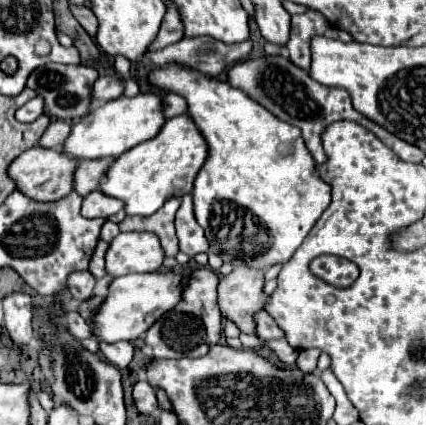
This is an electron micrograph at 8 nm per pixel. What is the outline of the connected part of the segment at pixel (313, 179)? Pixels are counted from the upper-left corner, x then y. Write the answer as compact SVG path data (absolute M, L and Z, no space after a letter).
M156 68L150 82L158 88L180 92L188 100L188 114L210 146L210 156L198 172L192 190L194 214L206 232L210 250L232 266L250 266L256 270L288 262L330 206L330 186L320 178L300 130L272 116L264 106L252 102L250 96L244 96L244 92L232 88L228 82L188 72L188 68Z

